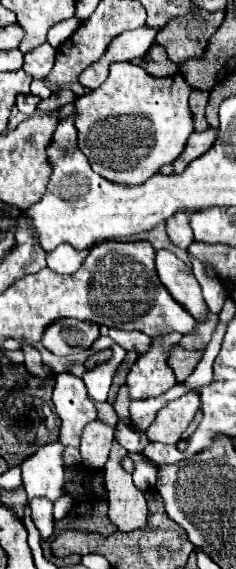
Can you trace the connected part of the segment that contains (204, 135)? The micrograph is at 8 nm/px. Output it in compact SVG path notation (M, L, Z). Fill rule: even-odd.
M209 128L209 130L205 130L205 132L193 132L193 134L189 136L187 148L185 148L183 154L173 162L175 174L181 174L191 160L195 160L195 158L199 158L201 154L205 154L205 152L213 146L215 138L217 138L217 132L215 132L213 128Z

